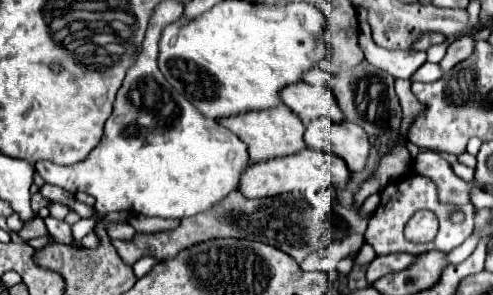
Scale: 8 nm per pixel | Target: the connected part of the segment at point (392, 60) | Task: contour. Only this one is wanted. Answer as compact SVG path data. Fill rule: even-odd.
M367 22L359 24L359 48L365 54L365 60L393 78L411 78L411 74L425 62L425 52L415 50L387 50L373 42L371 28Z

